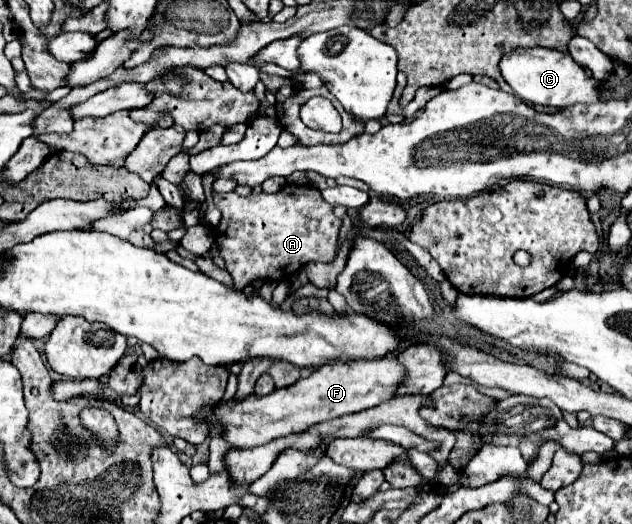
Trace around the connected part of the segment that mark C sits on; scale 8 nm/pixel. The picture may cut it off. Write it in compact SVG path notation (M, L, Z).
M533 47L533 49L515 49L501 59L501 73L509 87L525 101L539 103L549 107L567 107L575 103L593 103L599 99L601 83L585 73L581 65L573 61L569 53L561 53L555 49Z

